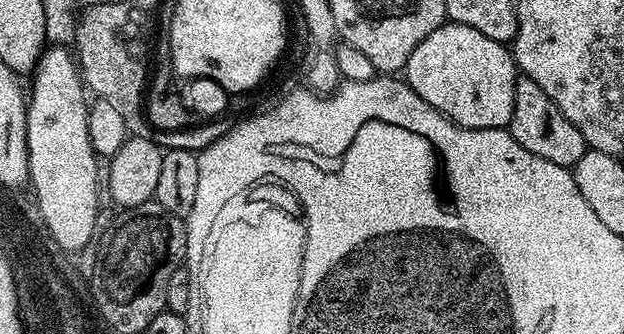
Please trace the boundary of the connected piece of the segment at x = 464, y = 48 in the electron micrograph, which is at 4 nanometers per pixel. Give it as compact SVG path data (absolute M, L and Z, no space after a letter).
M450 21L444 23L408 59L404 70L404 80L424 103L436 107L450 121L455 121L460 127L469 129L505 129L512 119L512 107L516 95L516 79L520 70L514 64L513 52L503 42L488 39L481 31L472 27L464 27L460 23Z

